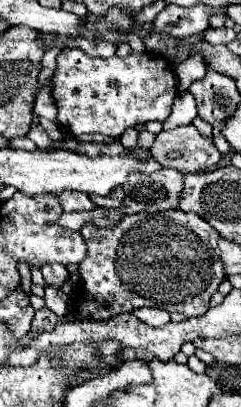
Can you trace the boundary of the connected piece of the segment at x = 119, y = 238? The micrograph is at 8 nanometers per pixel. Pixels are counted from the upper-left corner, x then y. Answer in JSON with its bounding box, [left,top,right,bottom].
[31,209,225,335]

